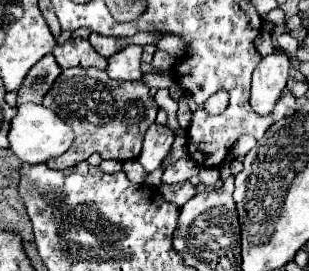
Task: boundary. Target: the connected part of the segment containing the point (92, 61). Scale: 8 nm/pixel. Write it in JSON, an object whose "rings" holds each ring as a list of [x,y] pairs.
{"rings":[[[70,38],[68,42],[56,46],[52,50],[56,62],[60,68],[72,68],[72,66],[82,66],[82,68],[98,68],[106,70],[108,60],[100,56],[92,44],[84,38]]]}

